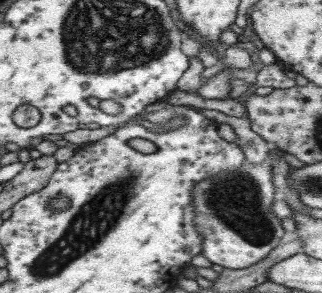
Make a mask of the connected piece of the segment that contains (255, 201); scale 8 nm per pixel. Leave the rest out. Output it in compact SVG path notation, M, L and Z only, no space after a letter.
M268 160L258 164L245 162L236 172L221 172L213 179L198 181L192 187L192 206L194 226L203 238L203 257L217 269L238 270L263 261L284 234L281 220L272 210L277 198Z

